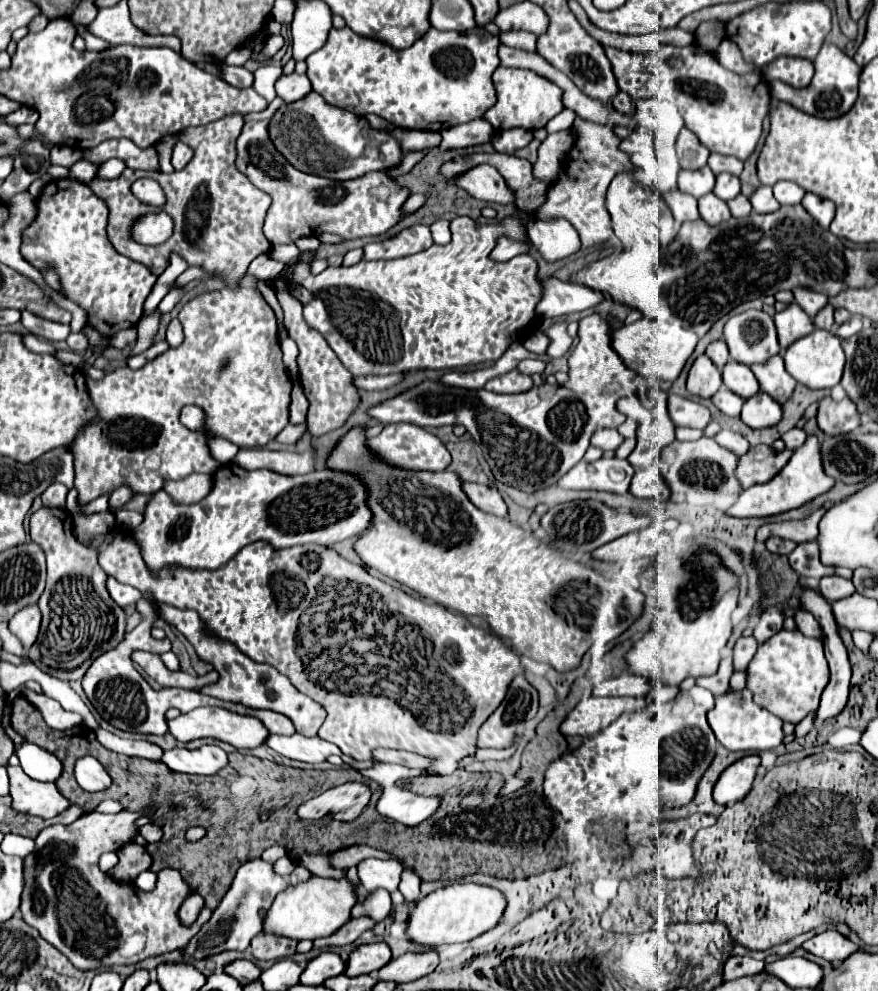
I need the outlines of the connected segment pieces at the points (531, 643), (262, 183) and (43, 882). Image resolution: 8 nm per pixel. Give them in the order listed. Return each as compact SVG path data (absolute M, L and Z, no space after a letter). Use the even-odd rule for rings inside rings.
M363 426L351 428L337 442L325 462L325 468L357 474L357 478L361 476L361 482L367 482L373 522L353 544L353 550L367 566L399 580L447 610L487 620L489 630L499 638L509 640L511 648L521 656L551 664L559 672L579 666L579 660L591 646L591 622L599 598L597 584L603 582L601 574L585 564L563 558L559 552L543 544L533 532L511 524L507 518L481 512L465 496L461 478L455 472L413 472L389 466L369 450Z
M251 120L243 126L237 140L237 168L273 198L263 226L263 232L273 246L291 244L301 236L321 236L323 232L339 234L347 240L379 236L405 218L403 204L411 192L399 186L387 172L373 172L365 178L345 182L305 174L293 168L283 154L277 152L269 140L269 122L271 120Z
M127 810L117 814L95 812L95 816L81 816L69 826L47 826L35 838L35 852L25 858L25 892L21 898L23 920L33 926L43 940L65 954L79 970L133 964L149 956L179 950L187 946L189 940L211 918L211 910L203 908L203 898L193 894L179 870L161 870L157 874L157 886L151 892L143 892L131 882L119 882L99 870L97 862L101 854L121 848L123 844L131 842L133 834L137 834L135 818L139 816L141 814L131 814ZM111 836L113 842L109 842ZM177 910L181 920L177 918ZM181 922L193 924L183 926ZM135 932L147 936L147 944L135 958L123 958L121 946L125 944L127 936Z

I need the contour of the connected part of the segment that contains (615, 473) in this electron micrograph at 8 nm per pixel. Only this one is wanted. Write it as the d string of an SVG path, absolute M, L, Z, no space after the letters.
M601 458L597 462L579 462L571 468L557 486L571 490L605 490L615 494L629 492L629 484L635 470L627 460Z

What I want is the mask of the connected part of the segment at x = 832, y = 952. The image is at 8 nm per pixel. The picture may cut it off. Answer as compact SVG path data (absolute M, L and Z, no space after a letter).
M827 930L827 932L821 932L821 934L813 936L811 940L807 940L803 944L803 948L807 952L819 956L819 958L829 960L829 962L841 962L849 954L859 950L857 944L853 944L849 938L845 938L837 930Z

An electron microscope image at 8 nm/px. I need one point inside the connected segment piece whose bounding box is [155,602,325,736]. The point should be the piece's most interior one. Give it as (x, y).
(260, 686)

